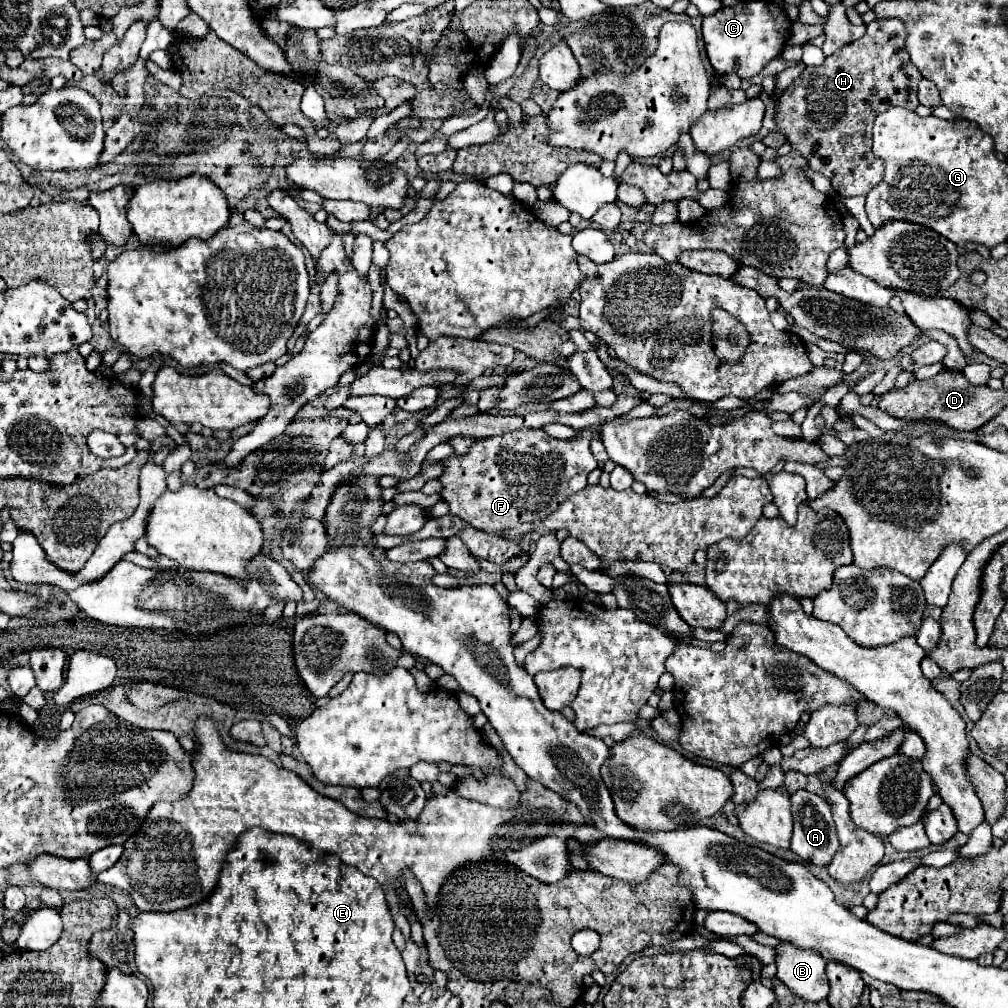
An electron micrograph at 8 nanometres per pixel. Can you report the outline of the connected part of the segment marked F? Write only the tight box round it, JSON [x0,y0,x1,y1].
[440,429,598,535]

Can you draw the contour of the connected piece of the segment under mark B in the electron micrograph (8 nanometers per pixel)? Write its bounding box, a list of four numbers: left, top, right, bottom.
[776,943,828,1003]

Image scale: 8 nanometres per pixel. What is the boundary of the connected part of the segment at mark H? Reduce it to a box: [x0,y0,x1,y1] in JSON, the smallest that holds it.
[776,19,922,197]

